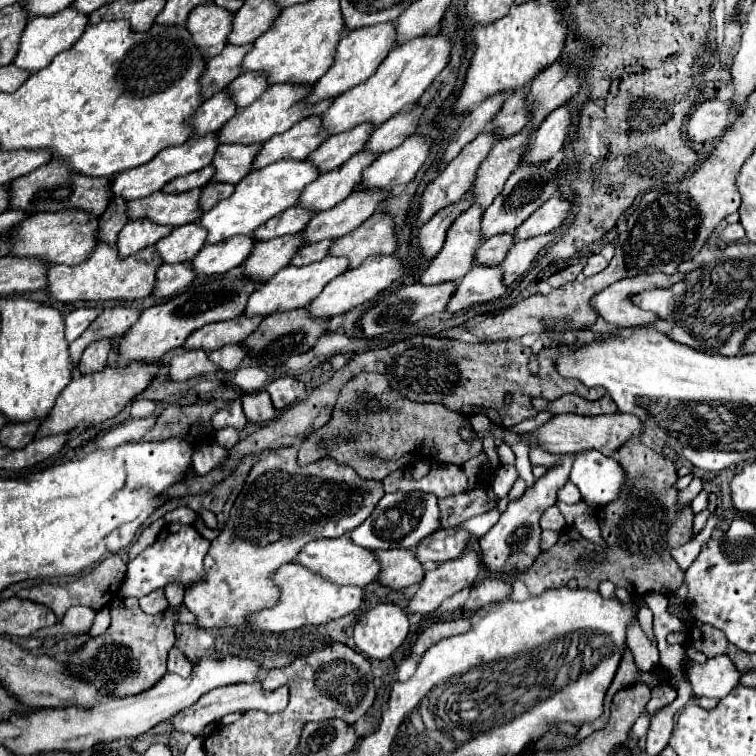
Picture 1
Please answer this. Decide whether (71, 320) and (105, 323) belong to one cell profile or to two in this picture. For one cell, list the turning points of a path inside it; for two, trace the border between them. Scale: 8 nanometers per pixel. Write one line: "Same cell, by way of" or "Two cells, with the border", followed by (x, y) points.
Two cells, with the border (70, 344), (84, 334), (89, 325), (97, 319), (103, 310)

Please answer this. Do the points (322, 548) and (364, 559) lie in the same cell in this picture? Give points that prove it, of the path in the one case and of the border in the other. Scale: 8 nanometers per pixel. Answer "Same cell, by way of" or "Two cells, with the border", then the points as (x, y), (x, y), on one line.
Same cell, by way of (354, 562)

